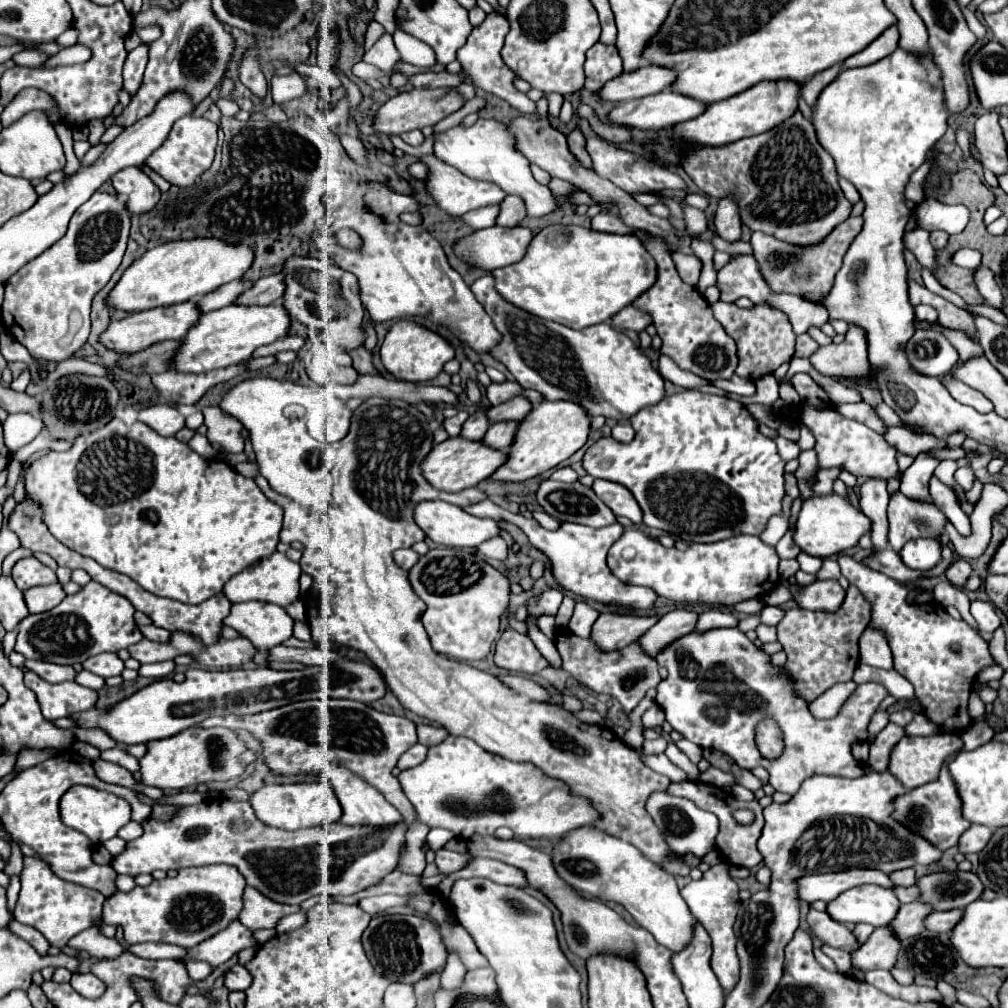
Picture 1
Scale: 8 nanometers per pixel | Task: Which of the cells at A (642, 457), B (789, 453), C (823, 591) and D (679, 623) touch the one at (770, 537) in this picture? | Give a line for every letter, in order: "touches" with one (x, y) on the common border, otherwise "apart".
A: touches (774, 515)
B: apart
C: apart
D: apart

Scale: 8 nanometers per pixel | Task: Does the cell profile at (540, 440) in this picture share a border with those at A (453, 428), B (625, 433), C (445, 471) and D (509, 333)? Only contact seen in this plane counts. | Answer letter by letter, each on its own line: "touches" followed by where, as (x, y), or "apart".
A: apart
B: apart
C: touches (501, 465)
D: touches (570, 401)

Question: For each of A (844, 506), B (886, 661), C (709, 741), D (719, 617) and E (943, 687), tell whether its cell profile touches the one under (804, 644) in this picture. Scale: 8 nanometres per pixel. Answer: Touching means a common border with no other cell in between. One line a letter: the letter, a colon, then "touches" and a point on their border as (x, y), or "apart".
A: apart
B: touches (858, 645)
C: touches (791, 686)
D: apart
E: touches (866, 599)

